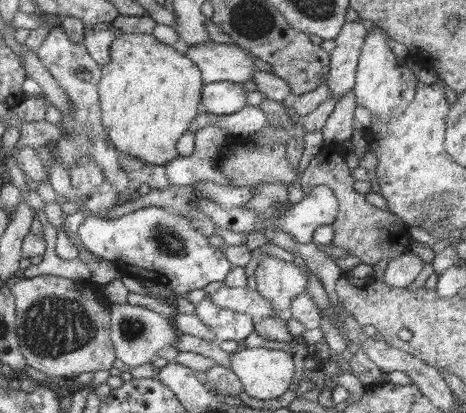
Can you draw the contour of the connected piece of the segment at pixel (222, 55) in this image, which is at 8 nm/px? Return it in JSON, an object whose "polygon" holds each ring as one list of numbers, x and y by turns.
{"polygon":[[209,42,197,47,188,47,185,53,203,72,207,83,228,81,243,83,252,81,252,73,257,69,249,53,237,45]]}

